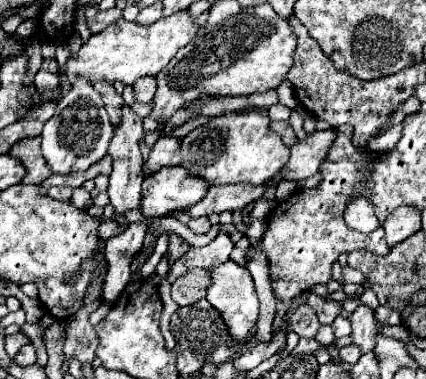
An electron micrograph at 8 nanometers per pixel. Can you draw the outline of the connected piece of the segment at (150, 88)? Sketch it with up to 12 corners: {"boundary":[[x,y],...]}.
{"boundary":[[142,77],[134,85],[136,101],[150,103],[156,79]]}

